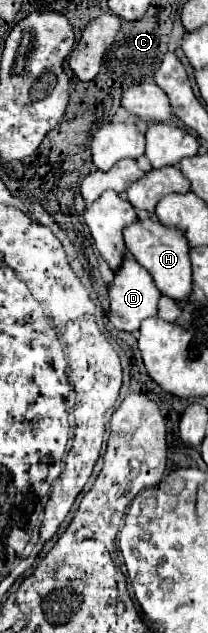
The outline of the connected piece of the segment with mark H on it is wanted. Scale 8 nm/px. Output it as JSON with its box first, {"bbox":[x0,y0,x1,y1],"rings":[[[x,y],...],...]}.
{"bbox":[123,218,191,300],"rings":[[[139,218],[137,222],[129,224],[123,230],[125,246],[133,254],[133,258],[147,268],[147,272],[153,276],[157,288],[161,294],[183,300],[191,292],[191,262],[189,262],[189,242],[185,240],[183,232],[179,228],[169,228],[161,224],[157,218]]]}

